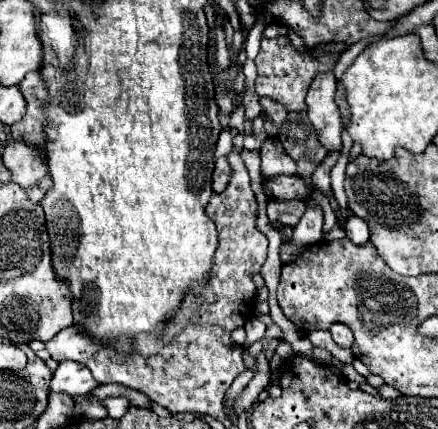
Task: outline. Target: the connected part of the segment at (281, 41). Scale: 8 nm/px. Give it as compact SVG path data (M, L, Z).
M279 36L279 38L263 38L261 40L261 50L255 58L255 64L257 64L257 80L255 80L255 92L257 96L269 96L277 102L281 102L285 108L289 110L305 110L305 96L309 92L309 86L311 86L311 80L319 74L319 72L327 72L335 60L339 56L333 54L333 56L321 56L317 60L311 58L309 50L307 50L307 56L299 54L295 50L295 46L289 42L289 38L285 36Z

